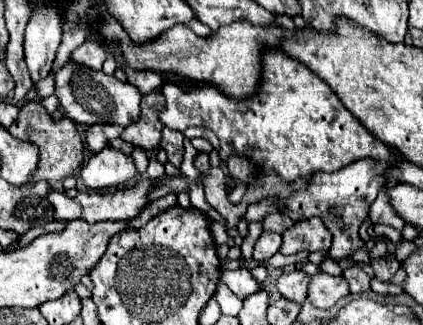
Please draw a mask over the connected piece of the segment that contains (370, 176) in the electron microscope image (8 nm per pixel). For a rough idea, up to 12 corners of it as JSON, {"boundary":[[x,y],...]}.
{"boundary":[[360,159],[314,173],[306,191],[280,199],[294,221],[320,217],[330,257],[366,249],[358,229],[386,163]]}

